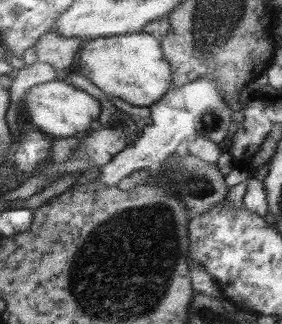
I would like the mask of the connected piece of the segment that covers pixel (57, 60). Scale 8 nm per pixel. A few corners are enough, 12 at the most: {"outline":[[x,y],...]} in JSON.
{"outline":[[51,30],[37,40],[37,61],[64,70],[83,44]]}

